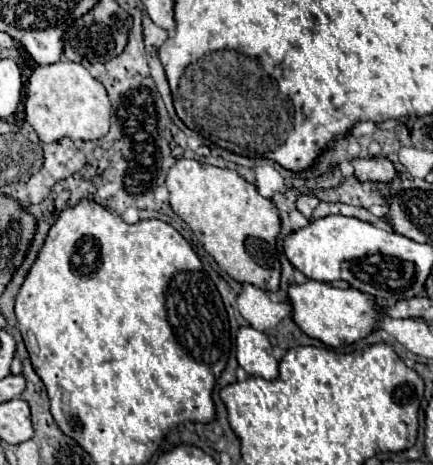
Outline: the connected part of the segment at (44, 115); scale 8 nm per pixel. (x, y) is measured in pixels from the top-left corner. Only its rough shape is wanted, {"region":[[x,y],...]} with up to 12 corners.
{"region":[[77,62],[37,66],[25,118],[41,142],[109,132],[105,86]]}

